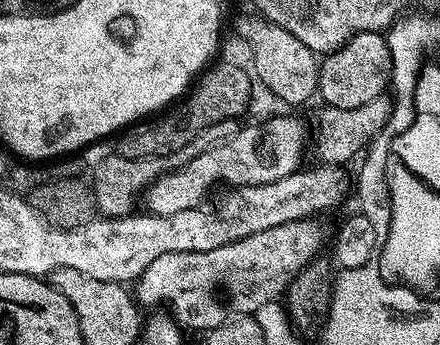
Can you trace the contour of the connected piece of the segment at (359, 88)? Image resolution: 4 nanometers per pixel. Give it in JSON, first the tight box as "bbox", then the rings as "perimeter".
{"bbox":[317,33,393,108],"perimeter":[[[358,33],[348,43],[344,43],[336,51],[325,54],[318,66],[317,96],[323,97],[325,104],[332,108],[356,108],[371,102],[377,96],[385,94],[390,85],[390,73],[393,71],[390,48],[382,33]]]}

